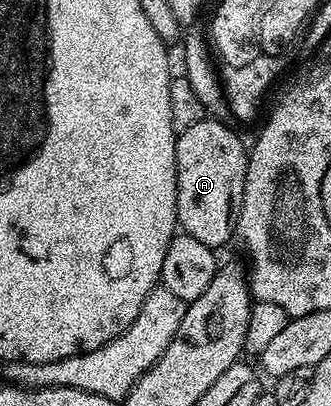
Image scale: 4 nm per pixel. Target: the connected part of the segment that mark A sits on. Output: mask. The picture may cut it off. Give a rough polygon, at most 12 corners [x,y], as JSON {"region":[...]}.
{"region":[[222,119],[177,134],[181,232],[235,236],[247,146]]}

